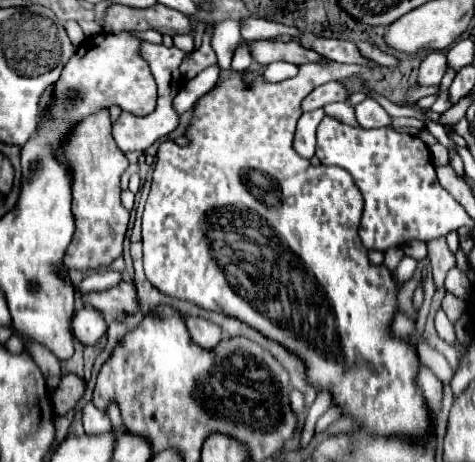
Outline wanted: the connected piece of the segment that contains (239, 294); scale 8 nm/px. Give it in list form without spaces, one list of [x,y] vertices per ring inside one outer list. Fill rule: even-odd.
[[[329,62],[329,64],[305,64],[299,66],[299,74],[295,78],[283,80],[283,82],[267,82],[263,78],[255,80],[245,80],[241,72],[231,74],[223,82],[219,82],[215,88],[211,88],[207,94],[203,94],[195,106],[193,106],[193,116],[189,120],[189,126],[185,130],[185,136],[189,138],[187,146],[179,146],[173,140],[165,140],[159,146],[157,152],[157,164],[153,172],[153,184],[151,192],[145,204],[143,212],[143,264],[145,264],[145,274],[147,280],[161,290],[163,294],[183,298],[189,302],[195,302],[207,310],[219,310],[227,316],[235,316],[255,330],[263,332],[267,338],[277,340],[285,344],[289,350],[297,352],[309,368],[309,380],[319,384],[319,388],[329,388],[333,392],[333,402],[343,406],[345,412],[357,418],[357,422],[379,436],[413,436],[413,438],[425,438],[425,432],[429,430],[429,412],[425,406],[425,400],[421,392],[415,386],[415,374],[419,370],[419,358],[409,344],[407,338],[395,338],[389,330],[393,312],[395,312],[395,294],[397,294],[397,284],[391,276],[391,272],[385,266],[373,266],[367,260],[367,250],[361,246],[357,228],[361,220],[361,210],[363,210],[363,198],[361,192],[357,190],[353,178],[349,172],[341,168],[329,168],[329,166],[311,166],[309,160],[301,158],[293,150],[293,134],[297,120],[301,116],[301,100],[315,90],[317,86],[329,82],[329,80],[345,80],[349,76],[361,74],[361,66],[349,66],[349,64],[339,64],[339,62]],[[251,170],[257,170],[273,180],[271,190],[259,190],[257,194],[251,192],[243,184],[243,176],[249,174]]]

